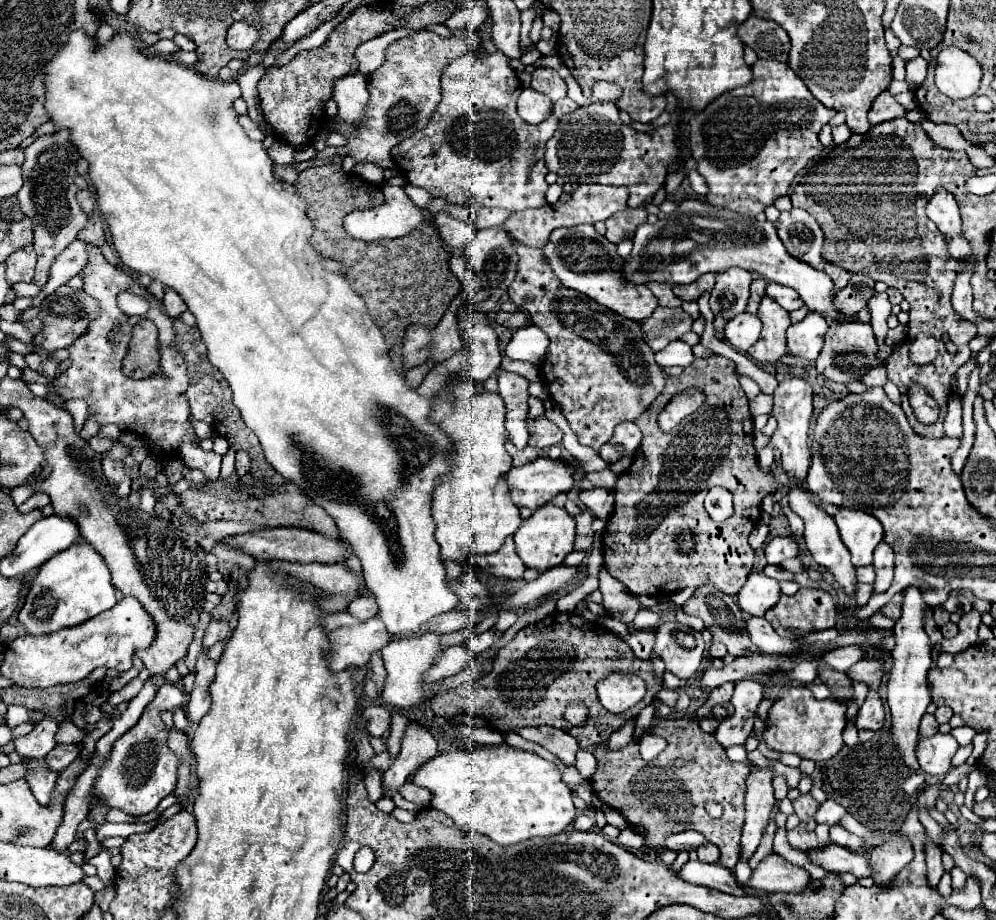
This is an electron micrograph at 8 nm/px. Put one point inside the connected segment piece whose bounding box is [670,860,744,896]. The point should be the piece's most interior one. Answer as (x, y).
(714, 876)

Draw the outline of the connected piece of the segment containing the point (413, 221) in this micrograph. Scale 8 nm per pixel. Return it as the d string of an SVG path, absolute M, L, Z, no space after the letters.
M386 184L382 188L384 192L384 204L370 208L370 210L354 210L344 218L344 230L358 240L366 240L366 242L374 242L374 240L382 240L382 238L402 238L406 234L410 234L412 230L418 230L420 226L424 226L424 222L428 222L426 214L416 208L410 198L404 194L404 188L400 186L390 186Z

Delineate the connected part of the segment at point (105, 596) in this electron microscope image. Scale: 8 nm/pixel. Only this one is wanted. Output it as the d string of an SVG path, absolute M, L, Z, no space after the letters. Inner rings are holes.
M80 542L40 566L30 582L18 620L30 634L50 634L66 626L82 624L114 604L116 596L106 562L88 542Z

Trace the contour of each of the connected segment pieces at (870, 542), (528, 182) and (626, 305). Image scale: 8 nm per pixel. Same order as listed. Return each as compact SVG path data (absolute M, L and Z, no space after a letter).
M842 508L834 514L834 520L840 530L840 538L852 554L854 566L864 566L872 562L874 548L884 540L882 524L862 510Z
M490 34L484 36L484 48L486 48L486 58L480 58L478 56L478 50L476 52L468 52L456 60L452 60L450 64L444 66L444 72L442 72L442 102L438 104L436 112L432 114L428 126L424 130L418 130L414 132L410 138L406 138L404 142L400 142L398 146L392 148L392 158L396 160L396 164L402 168L404 176L408 178L408 182L412 186L420 186L420 188L426 188L434 198L444 198L446 202L450 204L462 204L462 206L468 206L468 202L472 206L488 206L488 208L506 208L506 210L524 210L524 208L544 208L548 202L546 202L546 190L548 190L548 184L544 180L544 176L548 174L548 170L544 168L544 146L546 142L552 138L554 130L558 128L558 118L554 114L550 114L544 122L540 124L528 124L524 120L520 120L520 116L516 114L516 98L520 94L520 80L516 78L516 72L508 66L508 58L498 52L490 40Z
M580 224L574 228L554 230L552 238L544 244L542 250L554 274L560 278L560 282L566 288L572 288L596 300L600 306L606 306L608 310L638 322L642 322L656 310L658 302L646 286L628 286L628 282L624 282L624 274L620 274L620 266L624 266L624 258L618 256L616 244L608 242L606 236L598 234L594 226Z

